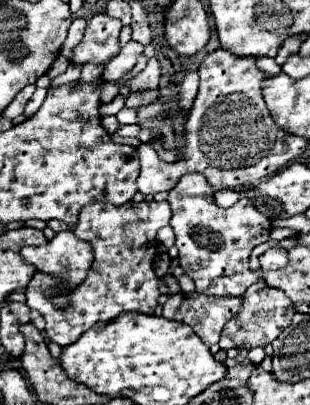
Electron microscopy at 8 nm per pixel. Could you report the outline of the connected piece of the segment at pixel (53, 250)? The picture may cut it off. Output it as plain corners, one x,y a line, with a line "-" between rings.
66,230
66,232
58,232
46,246
24,246
20,250
20,256
24,258
26,264
32,264
36,268
36,272
44,272
44,274
50,274
54,276
58,282
60,282
60,290
52,296
54,298
54,304
56,308
66,308
70,304
68,300
68,292
74,290
78,284
84,282
86,274
88,274
88,268
92,266
92,246
88,242
82,242
74,236
72,230

